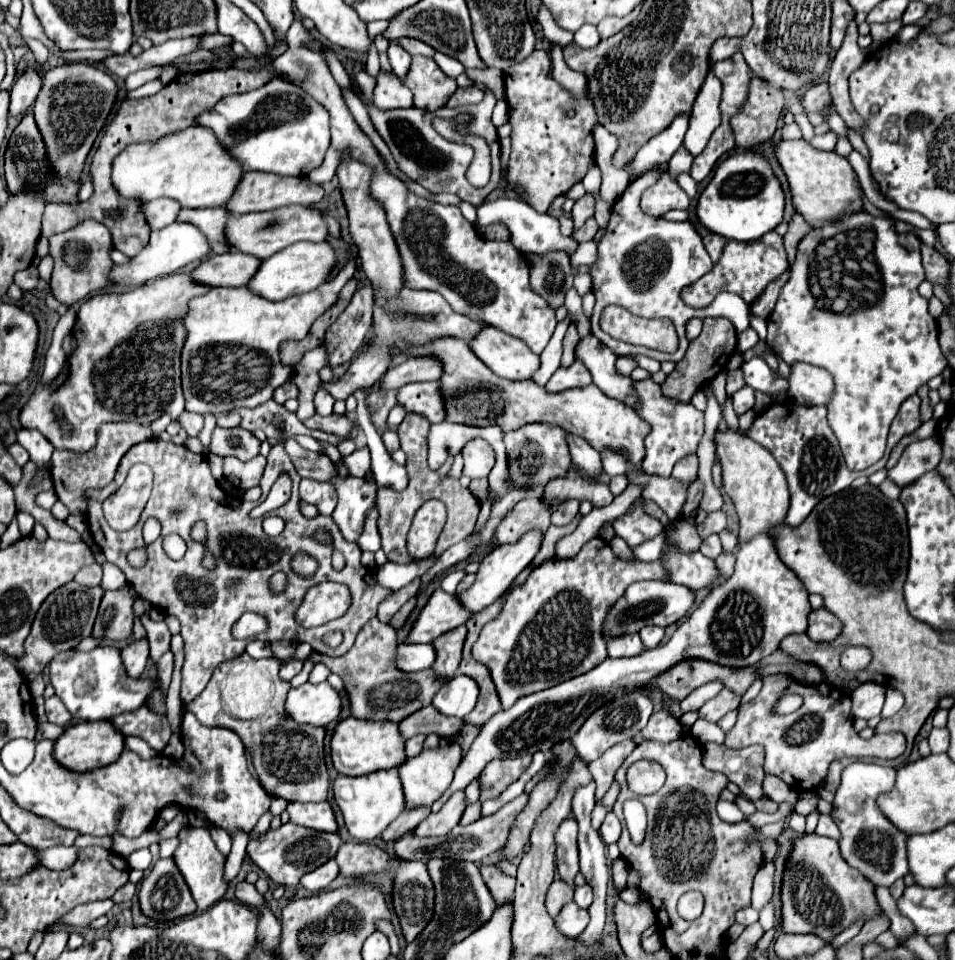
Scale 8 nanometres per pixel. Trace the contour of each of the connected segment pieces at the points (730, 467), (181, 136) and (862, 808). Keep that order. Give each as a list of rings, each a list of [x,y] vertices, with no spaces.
[[[732,428],[724,432],[716,430],[714,444],[716,444],[716,458],[722,466],[724,492],[734,500],[740,518],[740,532],[738,532],[738,546],[740,546],[742,542],[748,542],[756,534],[766,532],[774,524],[784,522],[790,504],[786,476],[782,474],[782,468],[770,454],[770,450],[758,446],[758,442],[754,442],[746,434],[740,434]]]
[[[192,126],[156,142],[132,144],[114,160],[112,182],[124,198],[150,202],[160,196],[174,198],[182,208],[216,208],[226,206],[242,180],[242,166],[230,158],[230,152],[214,138],[212,130]]]
[[[854,762],[842,772],[842,782],[836,790],[836,798],[832,802],[832,820],[840,828],[840,854],[842,858],[862,872],[874,886],[890,888],[898,878],[908,874],[908,856],[906,842],[908,836],[902,834],[880,810],[878,796],[890,792],[896,782],[896,770],[890,766],[864,764]]]

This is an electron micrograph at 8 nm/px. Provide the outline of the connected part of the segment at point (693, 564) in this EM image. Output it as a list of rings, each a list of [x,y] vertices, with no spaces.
[[[672,546],[668,552],[666,568],[670,570],[670,580],[676,584],[686,584],[692,590],[720,586],[720,570],[712,558],[706,558],[700,552],[678,554]]]

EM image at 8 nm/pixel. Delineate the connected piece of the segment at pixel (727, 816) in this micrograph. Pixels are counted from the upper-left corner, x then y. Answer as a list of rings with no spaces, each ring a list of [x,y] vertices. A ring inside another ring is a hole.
[[[724,800],[718,802],[718,816],[724,822],[730,822],[730,824],[736,824],[736,822],[744,820],[744,814],[740,812],[740,808],[734,802],[724,802]]]

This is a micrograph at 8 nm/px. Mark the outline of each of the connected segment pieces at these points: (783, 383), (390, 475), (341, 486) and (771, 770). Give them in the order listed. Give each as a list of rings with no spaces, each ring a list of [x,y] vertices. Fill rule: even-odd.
[[[754,356],[752,360],[744,362],[742,372],[746,384],[758,392],[764,392],[768,396],[788,392],[788,380],[780,378],[760,356]]]
[[[356,390],[354,398],[358,400],[358,408],[356,408],[356,420],[362,428],[362,432],[366,434],[368,440],[368,448],[372,454],[372,472],[374,472],[374,480],[378,486],[386,486],[392,490],[406,490],[408,486],[408,472],[404,466],[398,466],[390,454],[386,452],[382,440],[378,438],[380,434],[376,432],[376,428],[370,422],[370,412],[366,408],[366,394]]]
[[[336,478],[334,480],[338,492],[338,506],[332,514],[334,522],[338,524],[342,536],[350,542],[356,542],[364,524],[364,516],[368,508],[374,504],[376,486],[366,482],[364,478]]]
[[[764,676],[760,694],[738,708],[738,720],[730,732],[726,732],[724,744],[728,748],[746,748],[762,744],[766,748],[764,772],[784,780],[794,790],[816,790],[826,774],[828,766],[838,758],[880,758],[892,760],[906,750],[902,734],[876,734],[870,740],[862,740],[852,728],[852,704],[850,696],[836,686],[820,682],[814,686],[800,684],[790,676]],[[780,686],[788,686],[784,694],[800,694],[804,704],[792,714],[776,714],[774,706],[780,700]]]

